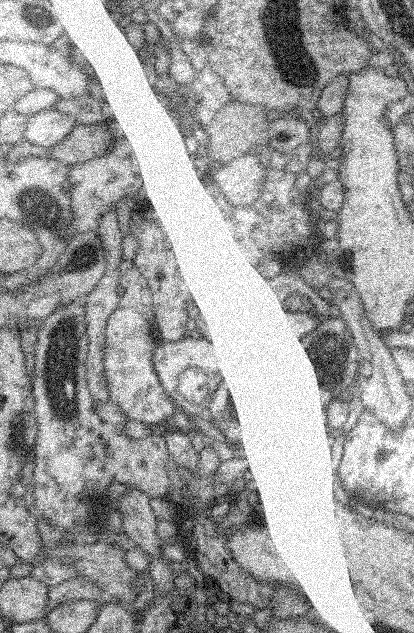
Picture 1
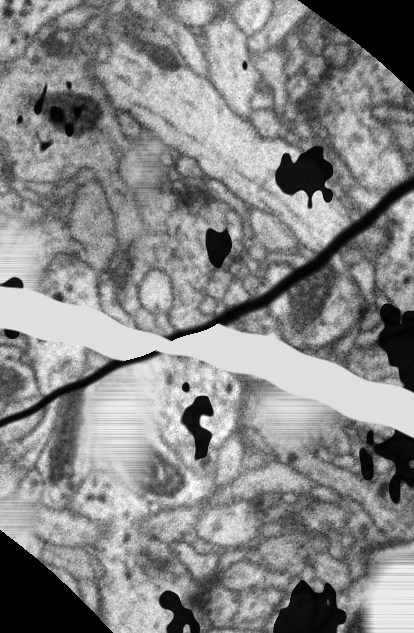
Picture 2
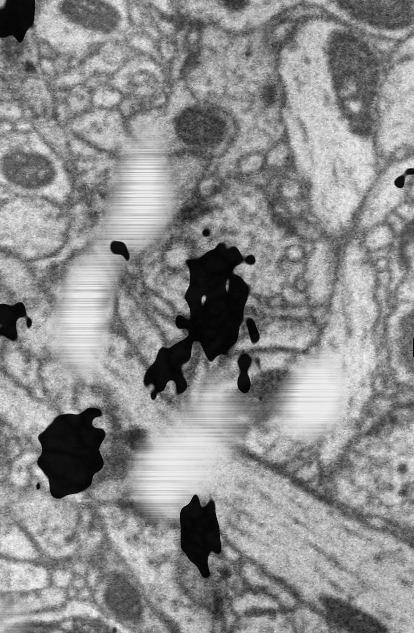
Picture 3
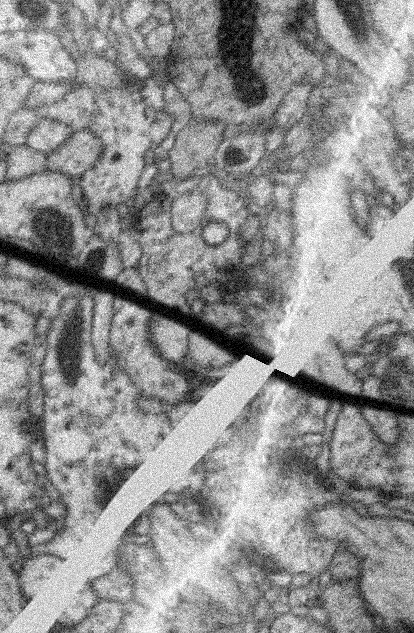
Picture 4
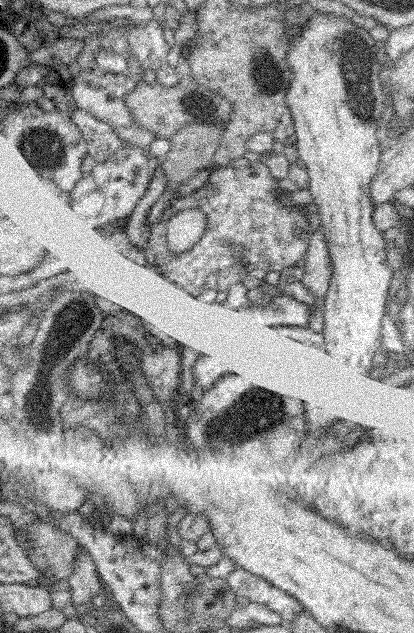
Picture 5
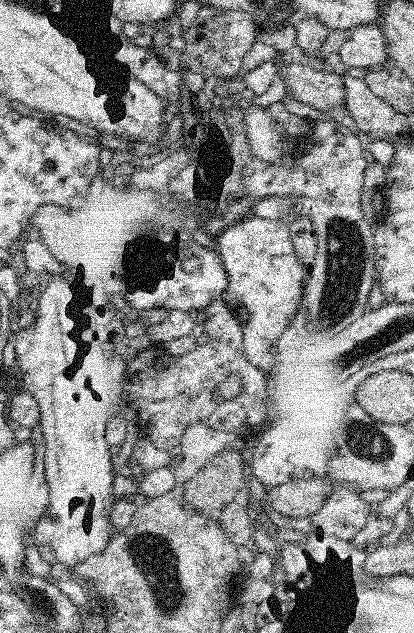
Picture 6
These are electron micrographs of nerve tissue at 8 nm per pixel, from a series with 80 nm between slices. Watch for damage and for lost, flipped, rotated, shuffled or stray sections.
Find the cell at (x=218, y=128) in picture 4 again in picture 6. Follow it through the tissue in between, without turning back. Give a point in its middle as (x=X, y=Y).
(x=214, y=485)

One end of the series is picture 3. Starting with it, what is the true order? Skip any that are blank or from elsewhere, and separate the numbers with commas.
3, 5, 2, 6, 1, 4

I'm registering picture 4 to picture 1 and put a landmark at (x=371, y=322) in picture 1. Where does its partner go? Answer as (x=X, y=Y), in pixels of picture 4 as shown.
(x=339, y=356)

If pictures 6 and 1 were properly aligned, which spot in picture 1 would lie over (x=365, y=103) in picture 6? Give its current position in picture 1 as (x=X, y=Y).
(x=19, y=539)

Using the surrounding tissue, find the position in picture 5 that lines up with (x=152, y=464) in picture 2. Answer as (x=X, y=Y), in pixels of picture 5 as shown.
(x=47, y=397)

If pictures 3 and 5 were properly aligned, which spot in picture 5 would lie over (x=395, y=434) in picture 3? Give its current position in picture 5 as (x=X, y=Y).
(x=377, y=453)

